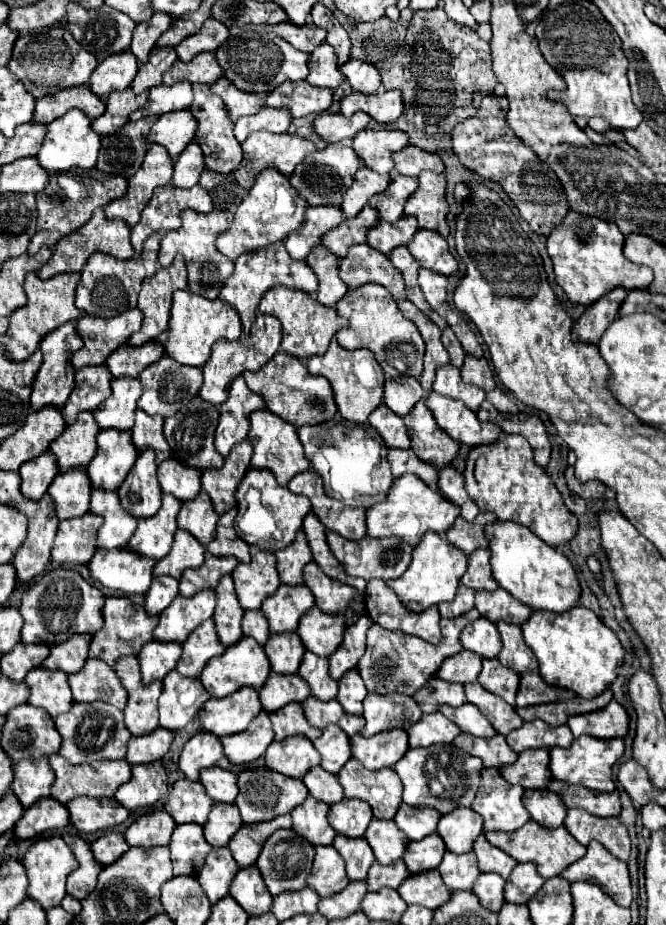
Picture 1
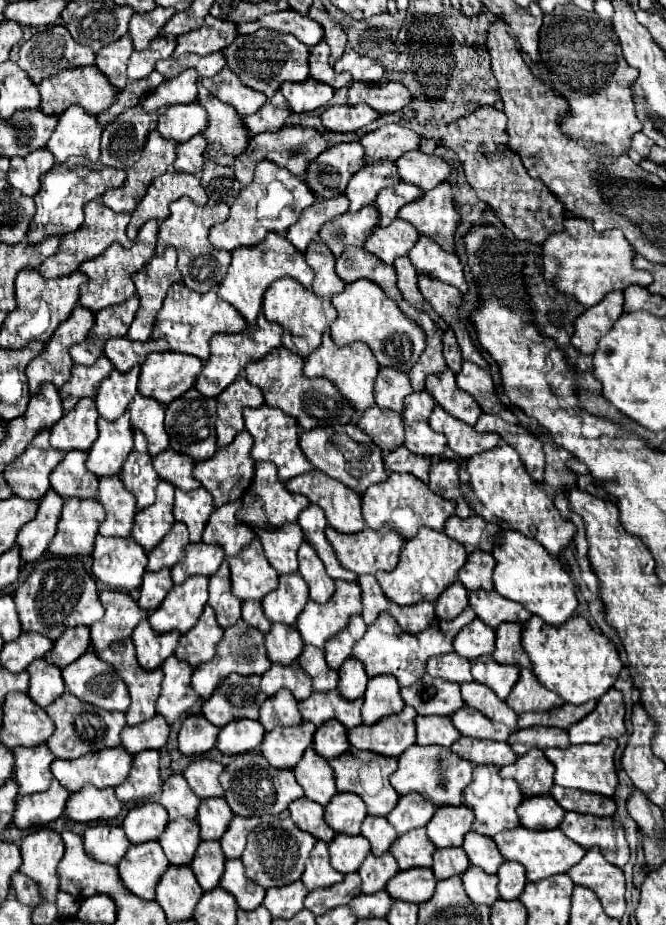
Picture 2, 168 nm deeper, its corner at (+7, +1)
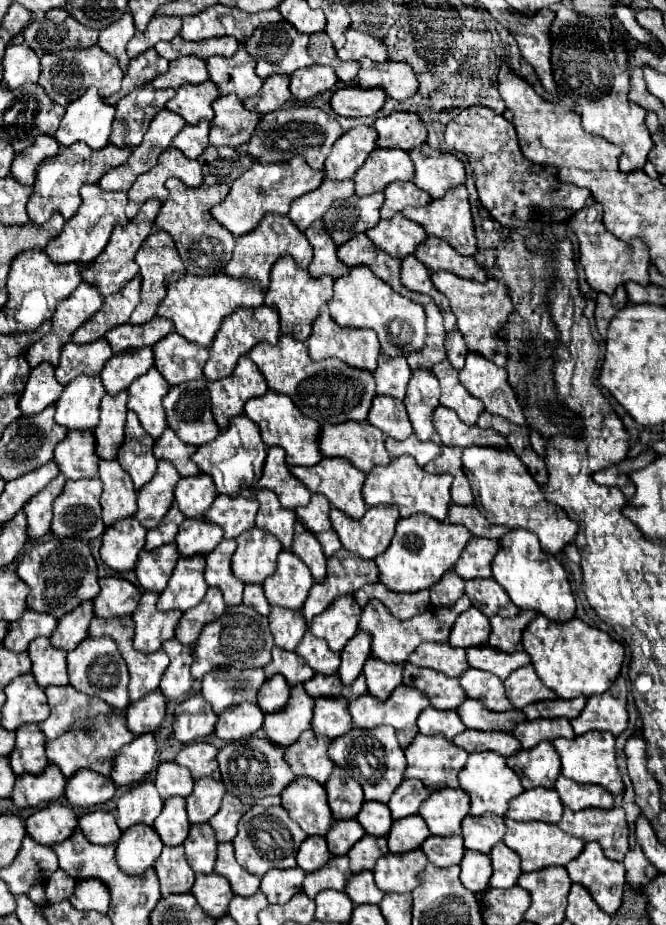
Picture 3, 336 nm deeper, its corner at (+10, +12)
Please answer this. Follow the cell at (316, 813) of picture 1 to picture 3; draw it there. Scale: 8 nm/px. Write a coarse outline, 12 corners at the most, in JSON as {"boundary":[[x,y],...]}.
{"boundary":[[294,777],[282,807],[308,835],[332,827],[326,791]]}

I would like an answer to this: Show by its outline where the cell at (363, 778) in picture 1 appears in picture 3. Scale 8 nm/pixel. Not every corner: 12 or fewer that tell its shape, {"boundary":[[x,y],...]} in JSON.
{"boundary":[[392,727],[352,729],[328,755],[388,803],[406,757]]}

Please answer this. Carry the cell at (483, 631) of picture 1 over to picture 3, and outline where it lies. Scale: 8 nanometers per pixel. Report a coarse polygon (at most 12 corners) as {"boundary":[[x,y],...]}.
{"boundary":[[470,607],[452,625],[449,644],[488,643],[488,617]]}

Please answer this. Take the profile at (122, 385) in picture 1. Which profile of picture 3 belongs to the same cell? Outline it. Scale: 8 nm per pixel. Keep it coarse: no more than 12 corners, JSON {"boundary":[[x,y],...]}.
{"boundary":[[152,347],[112,355],[102,381],[108,395],[154,365]]}

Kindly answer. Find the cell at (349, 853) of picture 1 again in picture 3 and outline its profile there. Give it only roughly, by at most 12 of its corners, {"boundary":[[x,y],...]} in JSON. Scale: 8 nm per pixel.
{"boundary":[[356,819],[334,821],[326,833],[332,855],[346,855],[362,839]]}

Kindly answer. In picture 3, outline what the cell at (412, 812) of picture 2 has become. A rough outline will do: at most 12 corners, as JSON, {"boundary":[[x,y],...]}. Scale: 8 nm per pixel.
{"boundary":[[404,779],[388,807],[392,819],[418,813],[428,797],[422,781]]}

